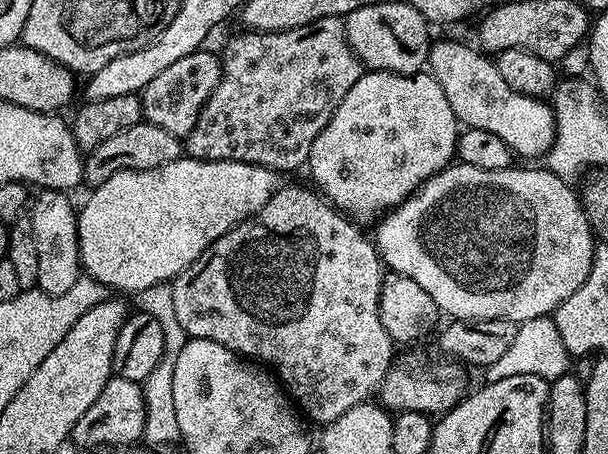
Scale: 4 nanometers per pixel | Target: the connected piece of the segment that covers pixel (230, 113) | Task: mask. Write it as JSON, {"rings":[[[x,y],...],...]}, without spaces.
{"rings":[[[319,18],[310,24],[302,24],[298,28],[275,30],[265,34],[259,32],[243,33],[238,35],[237,38],[230,39],[228,47],[225,48],[224,54],[222,53],[218,84],[206,100],[206,104],[198,116],[198,124],[194,124],[194,128],[186,139],[187,157],[206,160],[207,162],[249,162],[277,172],[296,170],[299,166],[301,169],[307,163],[310,148],[314,148],[314,140],[318,140],[318,132],[322,132],[322,128],[326,128],[326,124],[330,124],[330,116],[338,108],[338,104],[342,104],[342,96],[346,96],[346,92],[350,92],[350,88],[354,88],[354,80],[358,80],[362,73],[362,67],[356,59],[356,53],[353,52],[346,40],[344,18]]]}

